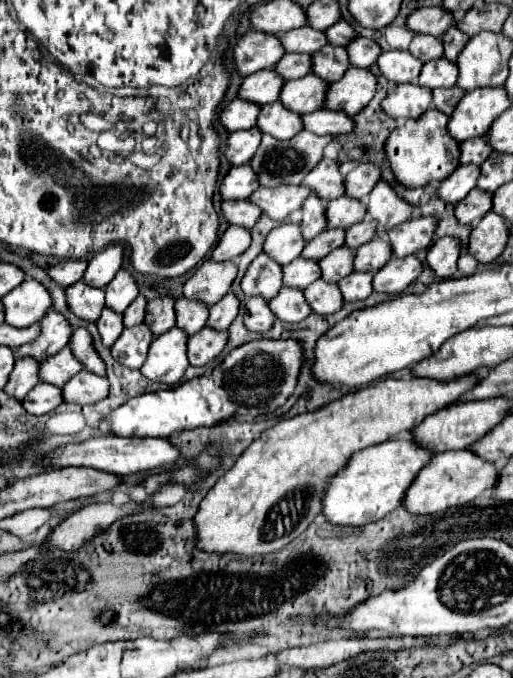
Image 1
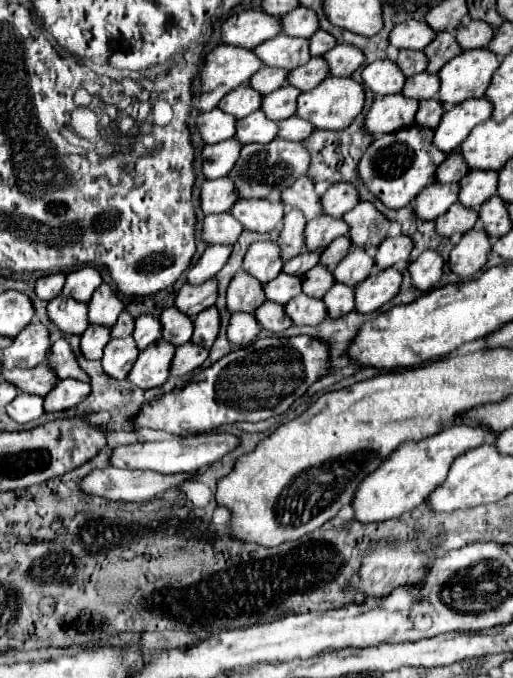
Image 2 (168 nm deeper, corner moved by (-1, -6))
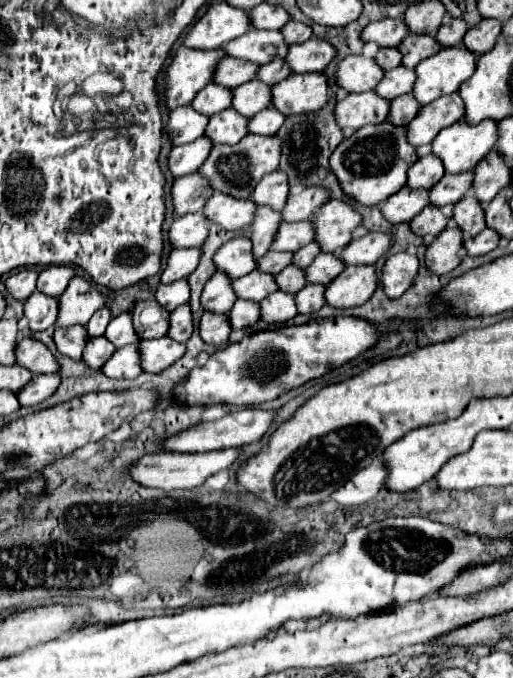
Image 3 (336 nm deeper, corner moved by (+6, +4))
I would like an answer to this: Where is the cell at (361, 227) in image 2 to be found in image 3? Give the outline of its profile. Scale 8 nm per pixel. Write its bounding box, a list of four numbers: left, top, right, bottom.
[313,200,363,254]

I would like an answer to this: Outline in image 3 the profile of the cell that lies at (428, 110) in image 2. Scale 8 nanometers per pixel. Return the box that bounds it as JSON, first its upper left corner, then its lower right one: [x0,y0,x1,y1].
[389,94,419,124]

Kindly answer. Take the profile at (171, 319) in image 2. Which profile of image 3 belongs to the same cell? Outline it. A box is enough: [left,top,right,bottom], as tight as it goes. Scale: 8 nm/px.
[133,300,169,340]

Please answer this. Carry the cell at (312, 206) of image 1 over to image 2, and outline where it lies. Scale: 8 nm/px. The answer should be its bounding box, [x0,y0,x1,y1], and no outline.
[278,208,306,262]

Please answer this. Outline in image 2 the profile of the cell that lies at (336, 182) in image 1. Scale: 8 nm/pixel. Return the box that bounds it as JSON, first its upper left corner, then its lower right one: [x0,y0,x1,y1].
[280,176,320,220]

